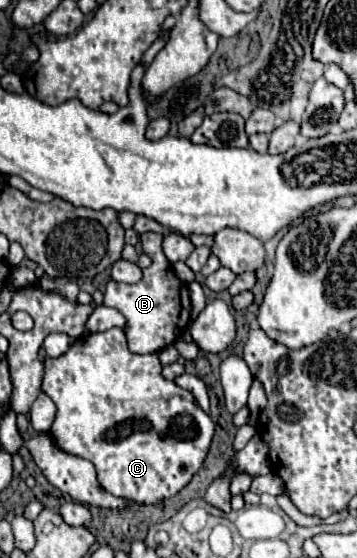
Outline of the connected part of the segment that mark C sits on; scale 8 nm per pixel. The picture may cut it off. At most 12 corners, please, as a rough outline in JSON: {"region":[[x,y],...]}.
{"region":[[120,327],[46,359],[56,447],[108,493],[176,495],[213,419]]}

